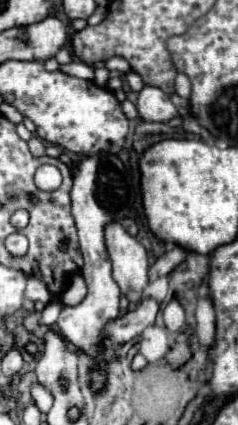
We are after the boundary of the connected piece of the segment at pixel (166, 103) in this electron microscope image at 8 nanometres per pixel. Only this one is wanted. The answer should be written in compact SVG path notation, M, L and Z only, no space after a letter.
M143 87L137 101L139 117L145 121L171 121L177 117L177 109L159 87Z

